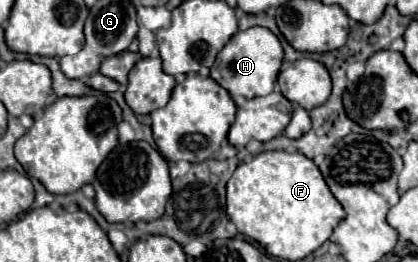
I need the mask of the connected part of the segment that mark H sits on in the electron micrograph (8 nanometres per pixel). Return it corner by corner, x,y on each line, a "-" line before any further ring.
253,26
243,32
237,32
231,38
231,42
227,42
227,46
219,52
215,66
211,66
211,78
219,86
223,86
231,94
231,98
267,96
275,88
281,62
283,62
283,48
279,38
267,28

